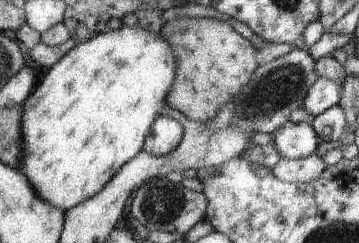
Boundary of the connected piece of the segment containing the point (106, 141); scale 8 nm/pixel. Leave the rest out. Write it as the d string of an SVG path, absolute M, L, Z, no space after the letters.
M122 25L120 29L107 30L85 43L78 43L48 69L23 103L25 159L20 170L29 177L46 203L52 203L64 212L73 210L86 199L94 198L134 155L140 154L142 143L152 133L153 124L176 81L173 45L161 33Z

